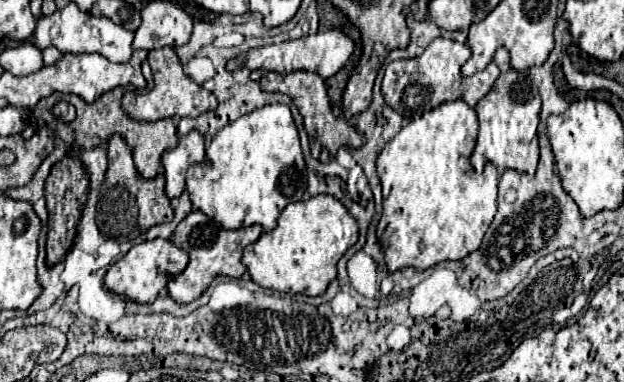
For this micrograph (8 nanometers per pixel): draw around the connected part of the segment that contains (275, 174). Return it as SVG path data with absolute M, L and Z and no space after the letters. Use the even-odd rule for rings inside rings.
M269 104L241 116L219 130L207 146L207 160L187 170L187 190L193 208L205 212L227 230L261 224L265 232L277 226L277 218L291 202L299 202L307 188L307 164L303 160L299 132L285 104Z

